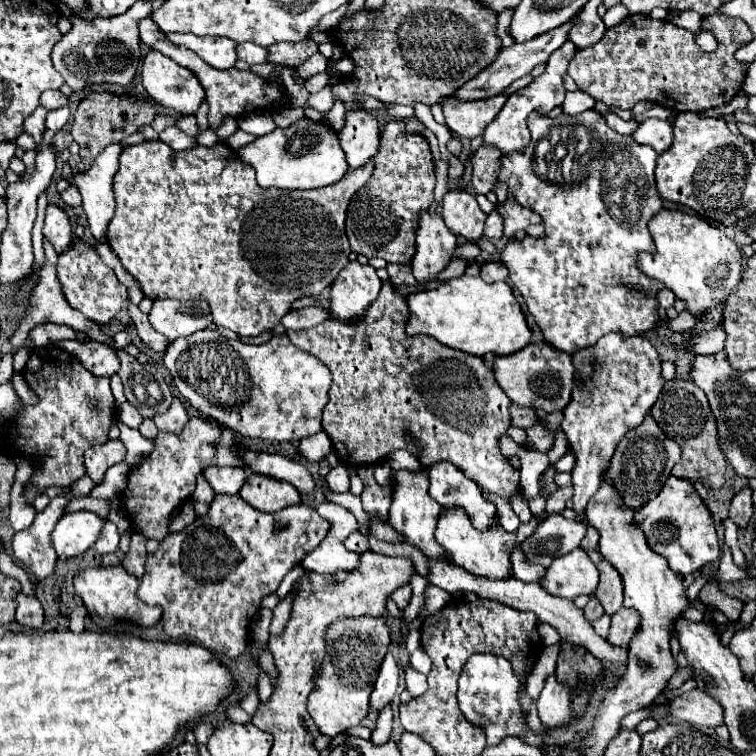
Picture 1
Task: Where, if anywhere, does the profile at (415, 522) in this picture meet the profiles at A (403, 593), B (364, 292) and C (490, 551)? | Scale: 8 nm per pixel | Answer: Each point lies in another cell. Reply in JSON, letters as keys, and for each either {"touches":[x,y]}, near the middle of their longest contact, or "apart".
{"A":"apart","B":"apart","C":{"touches":[434,535]}}

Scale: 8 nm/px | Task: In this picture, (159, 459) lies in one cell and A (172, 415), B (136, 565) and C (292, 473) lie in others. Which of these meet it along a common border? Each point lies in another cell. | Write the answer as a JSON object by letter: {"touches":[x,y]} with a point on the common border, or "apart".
{"A":{"touches":[174,431]},"B":{"touches":[142,534]},"C":{"touches":[243,458]}}

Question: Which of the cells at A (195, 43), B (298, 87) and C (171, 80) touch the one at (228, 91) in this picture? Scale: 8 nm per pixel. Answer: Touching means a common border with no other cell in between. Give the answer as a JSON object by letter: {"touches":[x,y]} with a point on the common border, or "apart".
{"A":{"touches":[196,54]},"B":{"touches":[282,84]},"C":{"touches":[166,55]}}

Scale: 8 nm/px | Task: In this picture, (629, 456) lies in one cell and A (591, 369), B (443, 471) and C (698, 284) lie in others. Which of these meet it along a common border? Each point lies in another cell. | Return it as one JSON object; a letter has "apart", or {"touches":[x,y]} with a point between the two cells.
{"A":{"touches":[621,439]},"B":"apart","C":"apart"}

